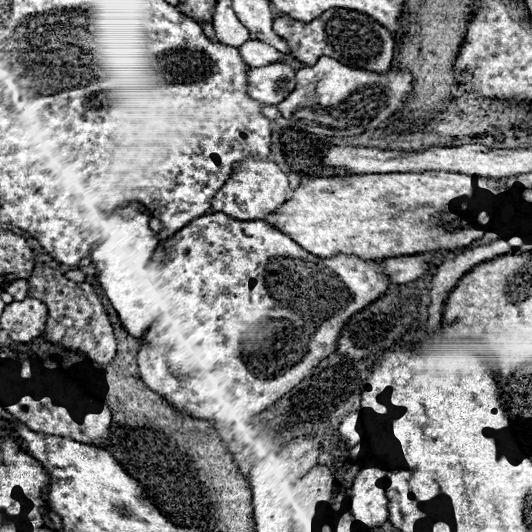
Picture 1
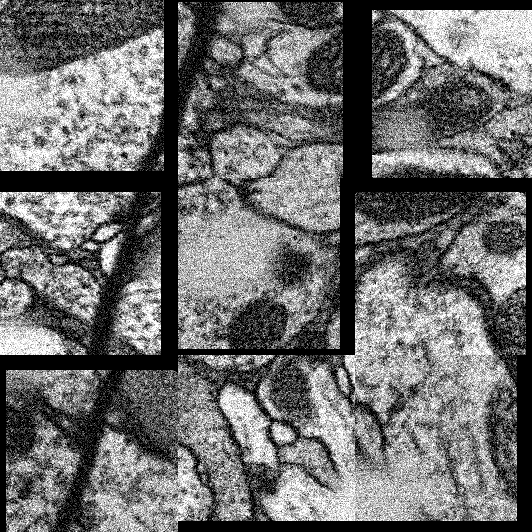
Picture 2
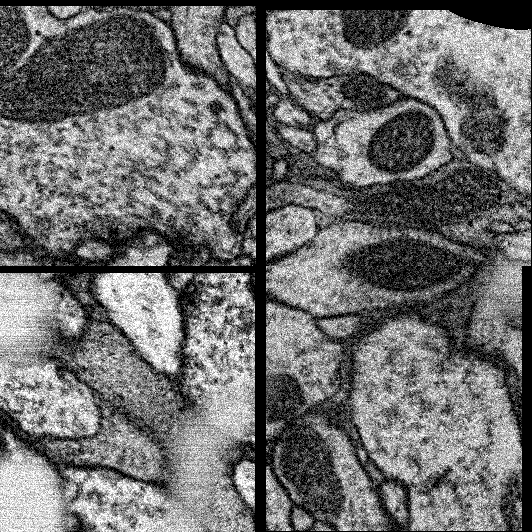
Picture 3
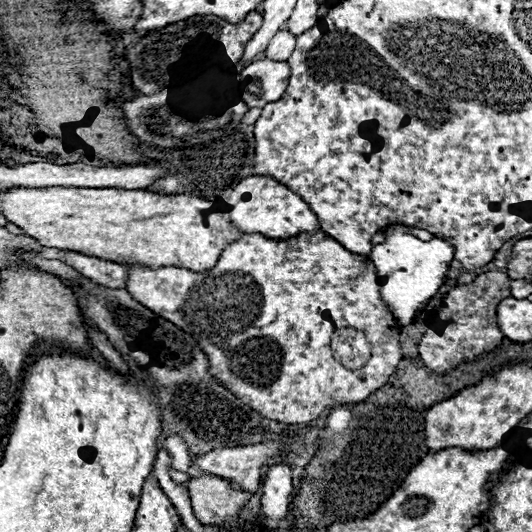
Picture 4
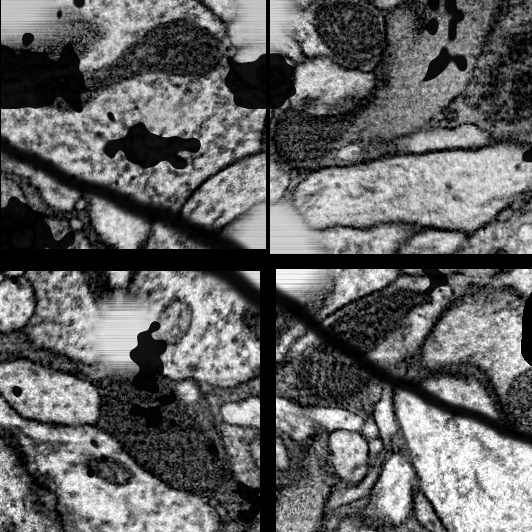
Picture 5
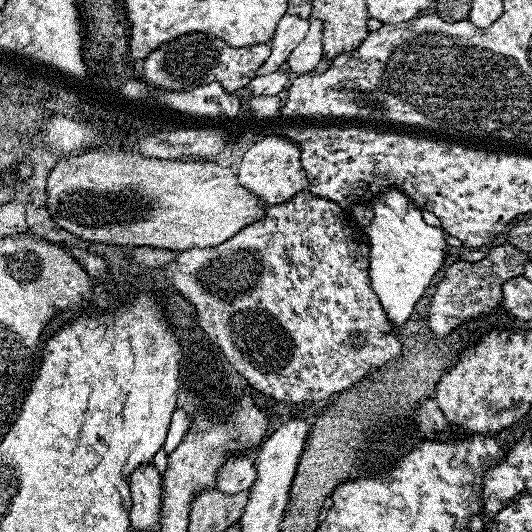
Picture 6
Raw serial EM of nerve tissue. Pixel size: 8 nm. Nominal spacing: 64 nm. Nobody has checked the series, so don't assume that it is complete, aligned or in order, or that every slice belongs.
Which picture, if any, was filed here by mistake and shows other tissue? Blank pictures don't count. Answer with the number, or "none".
none

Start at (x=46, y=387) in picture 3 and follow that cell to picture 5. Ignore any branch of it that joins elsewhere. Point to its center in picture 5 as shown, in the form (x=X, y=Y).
(x=43, y=395)

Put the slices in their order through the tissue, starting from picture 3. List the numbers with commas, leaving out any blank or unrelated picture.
3, 2, 6, 1, 4, 5

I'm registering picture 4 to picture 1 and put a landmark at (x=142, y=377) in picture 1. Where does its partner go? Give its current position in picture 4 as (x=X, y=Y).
(x=392, y=367)

